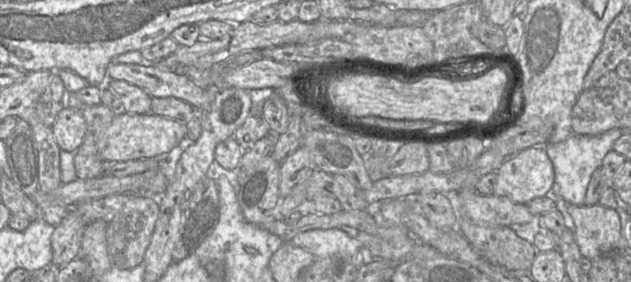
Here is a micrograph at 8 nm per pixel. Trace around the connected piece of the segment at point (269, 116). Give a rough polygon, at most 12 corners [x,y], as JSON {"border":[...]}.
{"border":[[272,88],[250,91],[267,98],[261,118],[270,133],[286,132],[290,116],[285,100]]}

